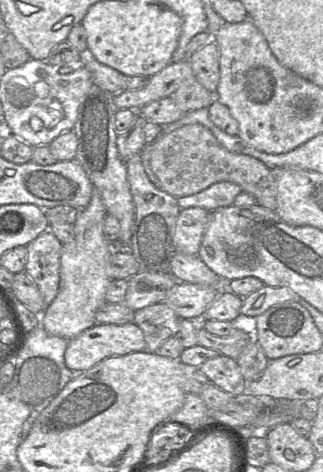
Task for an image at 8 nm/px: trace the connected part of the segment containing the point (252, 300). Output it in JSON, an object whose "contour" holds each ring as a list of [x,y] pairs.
{"contour":[[[263,285],[243,299],[240,314],[245,317],[257,317],[270,307],[289,300],[294,300],[295,292],[289,287]]]}

